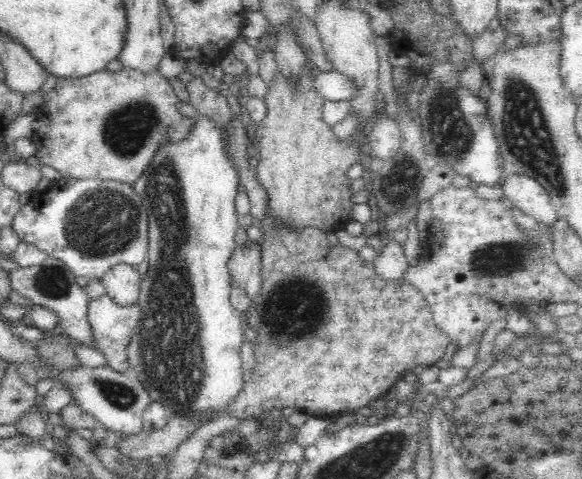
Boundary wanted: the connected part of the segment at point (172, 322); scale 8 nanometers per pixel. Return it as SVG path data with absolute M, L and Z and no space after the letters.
M180 102L176 104L180 115L193 120L192 133L184 140L168 141L160 144L160 148L156 150L156 154L152 156L152 162L148 164L148 168L142 172L142 176L132 184L134 191L140 195L143 200L144 207L148 210L148 232L150 242L148 244L148 274L146 278L142 277L141 287L139 290L139 303L141 316L136 330L132 333L130 342L127 346L127 359L131 368L131 374L136 380L140 380L142 387L148 391L153 401L163 404L171 413L178 415L186 415L186 417L197 417L206 415L206 422L220 415L227 414L227 406L233 401L233 398L239 393L243 387L244 370L241 367L240 346L243 340L243 324L244 317L238 313L231 303L231 282L232 274L228 270L227 260L231 255L233 248L236 246L234 235L238 227L238 215L234 209L234 198L240 188L239 176L235 166L232 166L231 160L227 157L224 141L224 131L218 129L207 116L202 116L192 104Z

